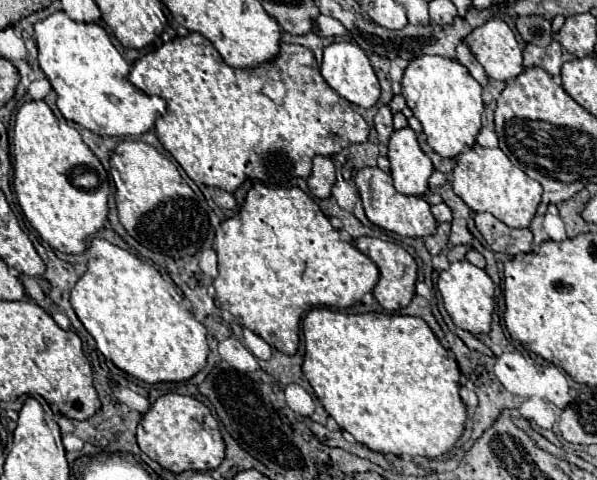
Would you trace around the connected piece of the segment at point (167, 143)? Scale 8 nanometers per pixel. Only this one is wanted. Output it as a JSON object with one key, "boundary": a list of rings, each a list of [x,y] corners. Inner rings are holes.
{"boundary":[[[189,33],[187,37],[175,37],[173,41],[161,45],[157,51],[151,51],[147,55],[143,55],[139,61],[133,63],[133,69],[129,73],[129,81],[133,85],[137,85],[141,91],[145,91],[147,95],[159,95],[167,101],[167,113],[157,119],[155,123],[155,133],[161,141],[161,145],[177,159],[177,163],[183,167],[183,171],[197,183],[197,185],[211,185],[211,187],[219,187],[219,189],[225,189],[229,193],[233,193],[245,179],[253,179],[253,181],[261,181],[265,185],[273,185],[273,187],[281,187],[285,185],[289,179],[307,179],[311,175],[311,161],[315,155],[323,155],[323,157],[331,157],[343,149],[347,149],[349,145],[353,143],[365,143],[367,137],[369,137],[369,125],[365,123],[365,119],[349,105],[349,101],[345,101],[341,95],[337,95],[329,85],[327,81],[321,77],[319,69],[317,69],[317,61],[315,61],[315,55],[301,47],[301,45],[287,45],[283,43],[281,45],[281,53],[279,53],[279,67],[277,67],[277,61],[275,63],[265,63],[265,65],[259,65],[255,69],[233,69],[229,67],[221,55],[217,53],[217,49],[211,45],[209,39],[201,37],[199,33]]]}

